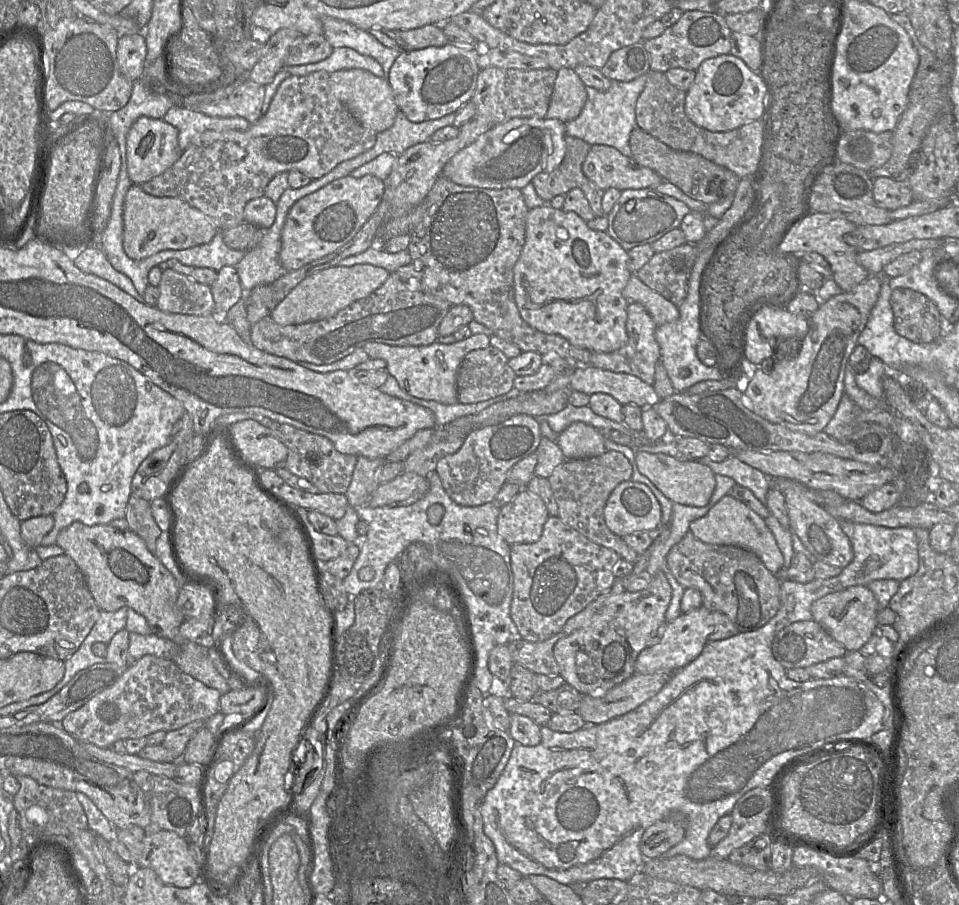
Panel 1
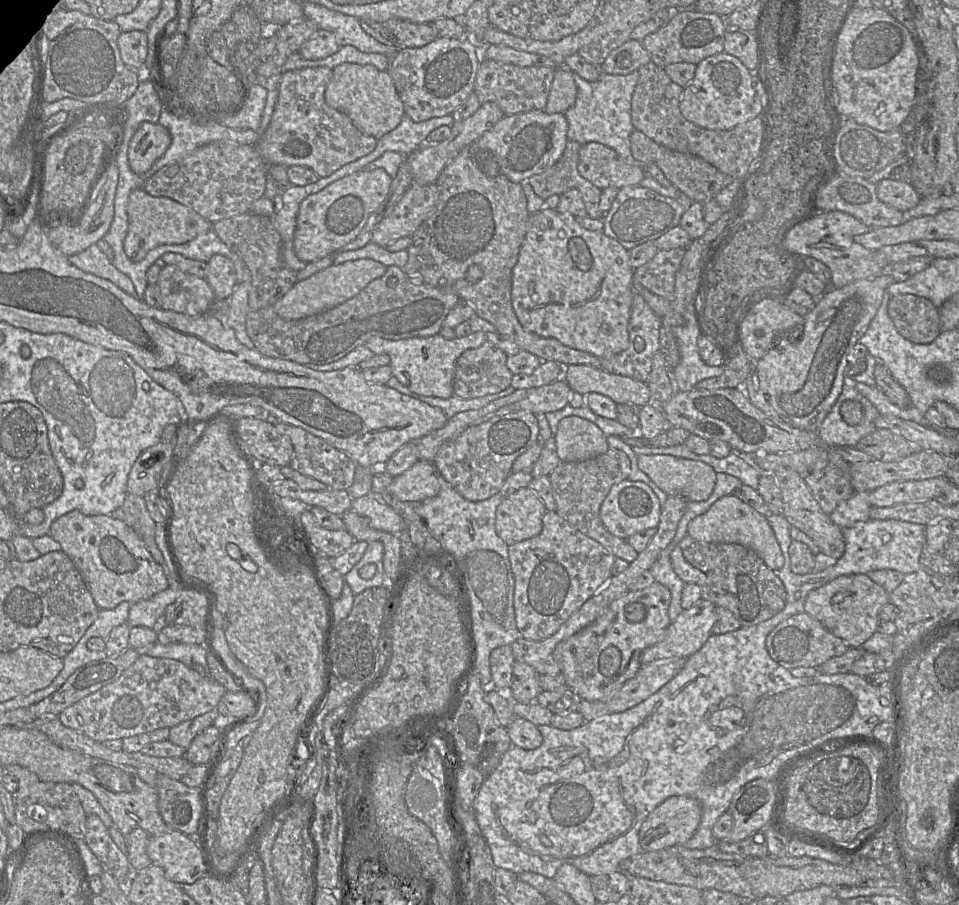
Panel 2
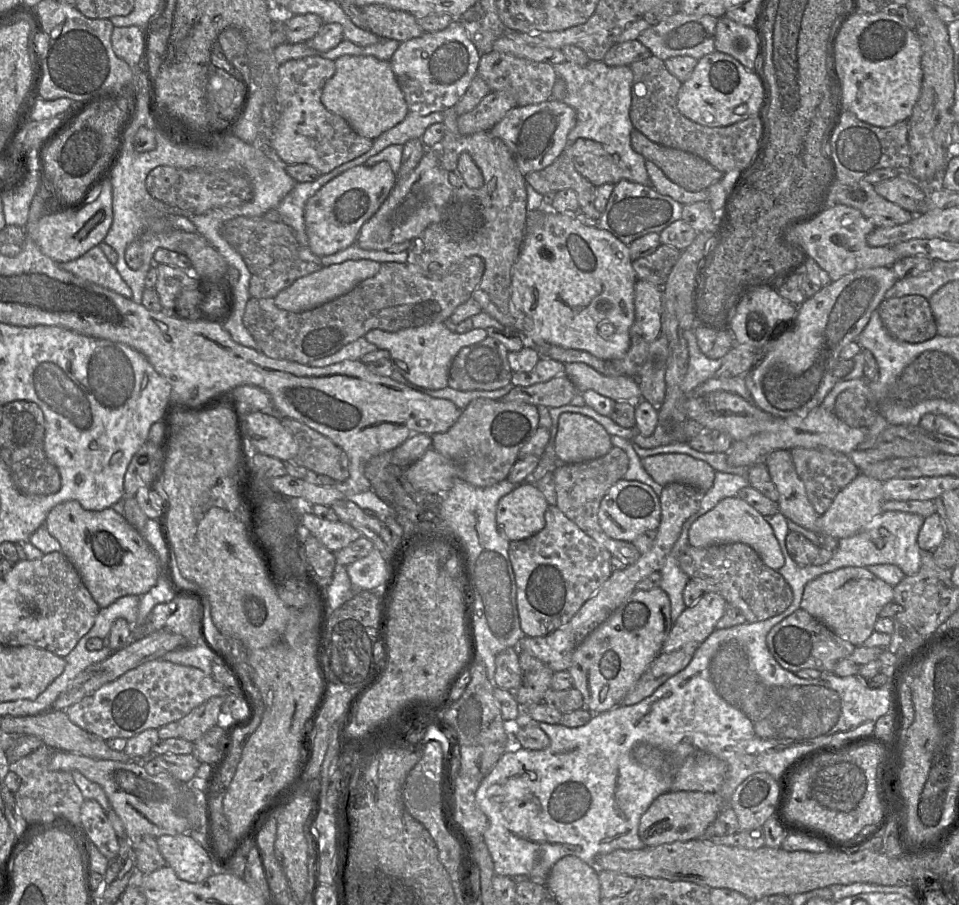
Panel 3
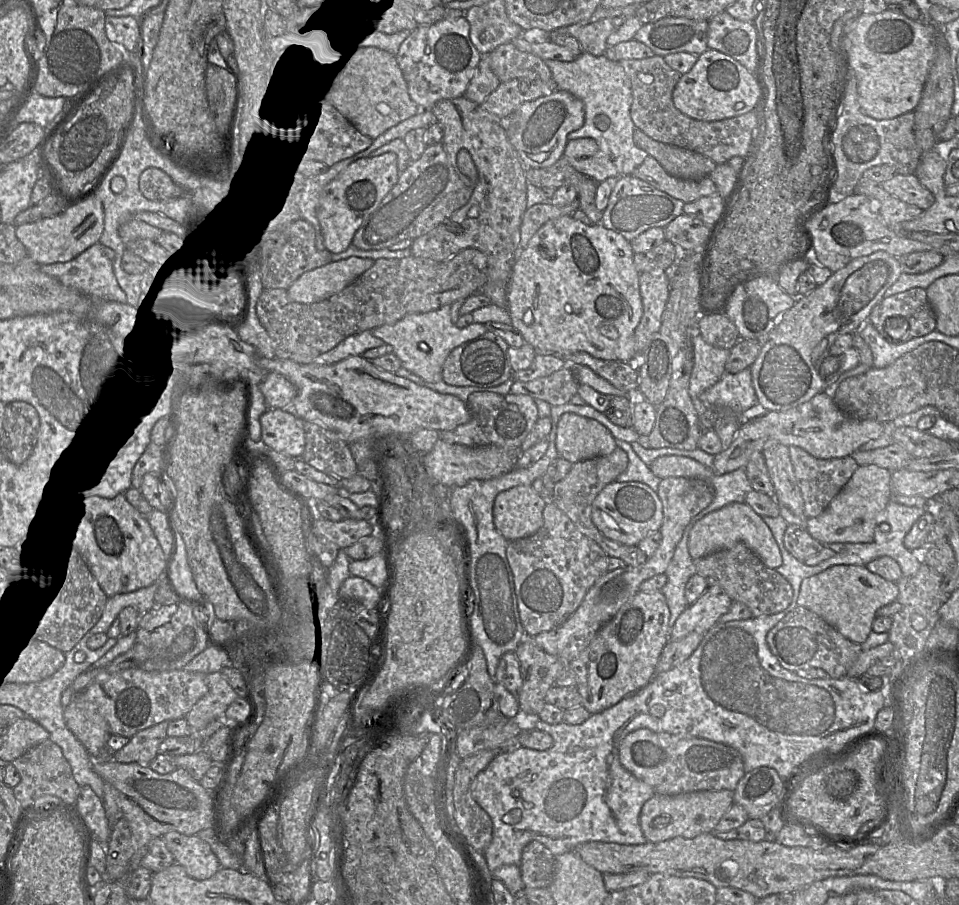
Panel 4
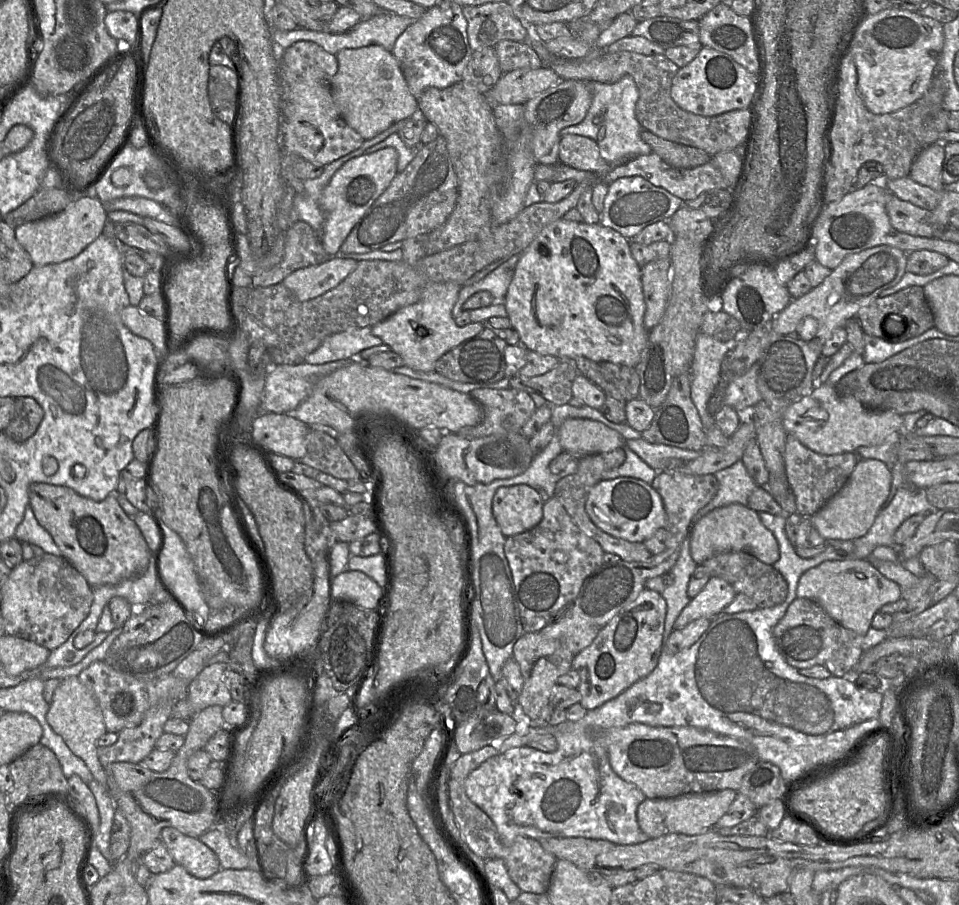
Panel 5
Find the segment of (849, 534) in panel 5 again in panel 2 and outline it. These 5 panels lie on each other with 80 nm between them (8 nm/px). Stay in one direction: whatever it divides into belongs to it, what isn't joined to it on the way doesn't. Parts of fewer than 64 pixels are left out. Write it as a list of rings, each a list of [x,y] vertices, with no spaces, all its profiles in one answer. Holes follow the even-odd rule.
[[[853,492],[848,499],[837,505],[829,517],[842,529],[870,519],[871,508],[870,492]]]

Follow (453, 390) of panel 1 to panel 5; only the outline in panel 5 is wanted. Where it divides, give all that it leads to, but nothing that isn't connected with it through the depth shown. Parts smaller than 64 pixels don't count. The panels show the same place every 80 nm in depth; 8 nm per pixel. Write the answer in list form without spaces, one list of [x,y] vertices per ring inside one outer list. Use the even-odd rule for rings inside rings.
[[[433,282],[427,284],[418,302],[403,307],[372,327],[372,333],[398,353],[404,364],[414,370],[430,372],[435,370],[437,360],[449,350],[473,338],[483,331],[479,322],[470,322],[459,327],[452,316],[452,308],[461,286],[454,282]]]

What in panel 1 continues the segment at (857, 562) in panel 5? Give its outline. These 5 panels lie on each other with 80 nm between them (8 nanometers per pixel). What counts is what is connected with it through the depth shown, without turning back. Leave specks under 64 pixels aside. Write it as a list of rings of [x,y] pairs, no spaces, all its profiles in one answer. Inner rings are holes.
[[[852,586],[816,600],[811,606],[813,620],[838,641],[847,652],[860,650],[872,637],[877,624],[878,603],[868,586]]]

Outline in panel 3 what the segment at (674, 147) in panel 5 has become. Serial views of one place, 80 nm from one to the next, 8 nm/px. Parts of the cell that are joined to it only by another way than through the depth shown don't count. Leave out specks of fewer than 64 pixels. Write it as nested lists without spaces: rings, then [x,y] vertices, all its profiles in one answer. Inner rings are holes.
[[[635,128],[631,132],[631,146],[646,160],[654,162],[671,181],[691,192],[708,189],[724,176],[699,156],[654,143]]]

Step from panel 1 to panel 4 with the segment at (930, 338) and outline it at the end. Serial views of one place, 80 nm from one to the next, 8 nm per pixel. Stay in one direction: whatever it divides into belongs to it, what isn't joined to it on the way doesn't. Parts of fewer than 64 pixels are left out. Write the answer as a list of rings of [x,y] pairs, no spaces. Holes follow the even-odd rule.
[[[920,287],[910,288],[904,292],[884,297],[872,309],[868,321],[887,340],[893,343],[902,343],[915,337],[929,334],[936,329],[936,316],[928,300],[926,290]],[[905,318],[908,322],[908,330],[900,336],[900,331],[893,330],[890,326],[892,320]]]

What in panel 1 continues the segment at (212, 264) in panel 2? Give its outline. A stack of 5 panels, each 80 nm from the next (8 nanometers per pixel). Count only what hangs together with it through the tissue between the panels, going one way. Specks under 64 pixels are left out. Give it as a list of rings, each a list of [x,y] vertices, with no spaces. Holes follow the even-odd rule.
[[[225,266],[217,272],[217,278],[210,288],[215,312],[228,312],[246,295],[236,269],[230,266]]]

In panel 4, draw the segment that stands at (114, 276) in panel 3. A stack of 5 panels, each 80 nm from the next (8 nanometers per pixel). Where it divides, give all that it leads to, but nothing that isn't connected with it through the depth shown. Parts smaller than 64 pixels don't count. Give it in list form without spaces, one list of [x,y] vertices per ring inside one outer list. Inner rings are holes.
[[[100,242],[68,262],[40,265],[41,271],[89,298],[127,302],[118,284],[113,262],[107,258]]]

